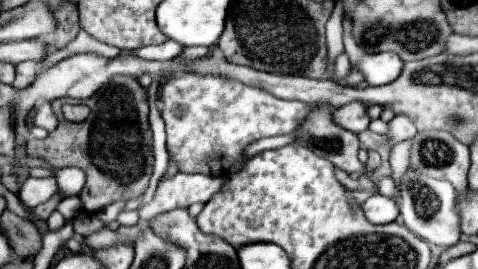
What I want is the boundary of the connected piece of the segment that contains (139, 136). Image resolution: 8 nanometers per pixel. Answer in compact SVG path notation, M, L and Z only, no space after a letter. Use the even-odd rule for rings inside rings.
M117 76L111 84L103 86L91 100L83 100L91 108L91 114L83 122L69 122L61 114L61 102L53 102L53 112L59 118L59 126L45 138L45 140L29 140L25 150L29 156L41 158L49 162L53 168L67 168L67 166L77 166L85 172L87 184L79 192L83 210L87 214L99 212L105 206L117 202L117 200L131 200L139 194L145 192L151 170L153 170L153 148L151 148L151 128L149 128L149 88L141 86L139 80L133 76Z

